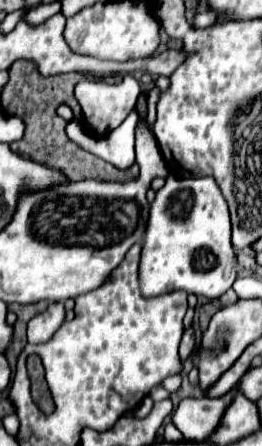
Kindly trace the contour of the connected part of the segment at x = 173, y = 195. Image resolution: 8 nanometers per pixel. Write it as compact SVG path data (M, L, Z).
M167 177L165 187L157 191L151 205L139 265L141 293L145 297L157 297L183 289L207 299L217 299L233 285L235 279L237 257L231 247L229 209L215 179Z

